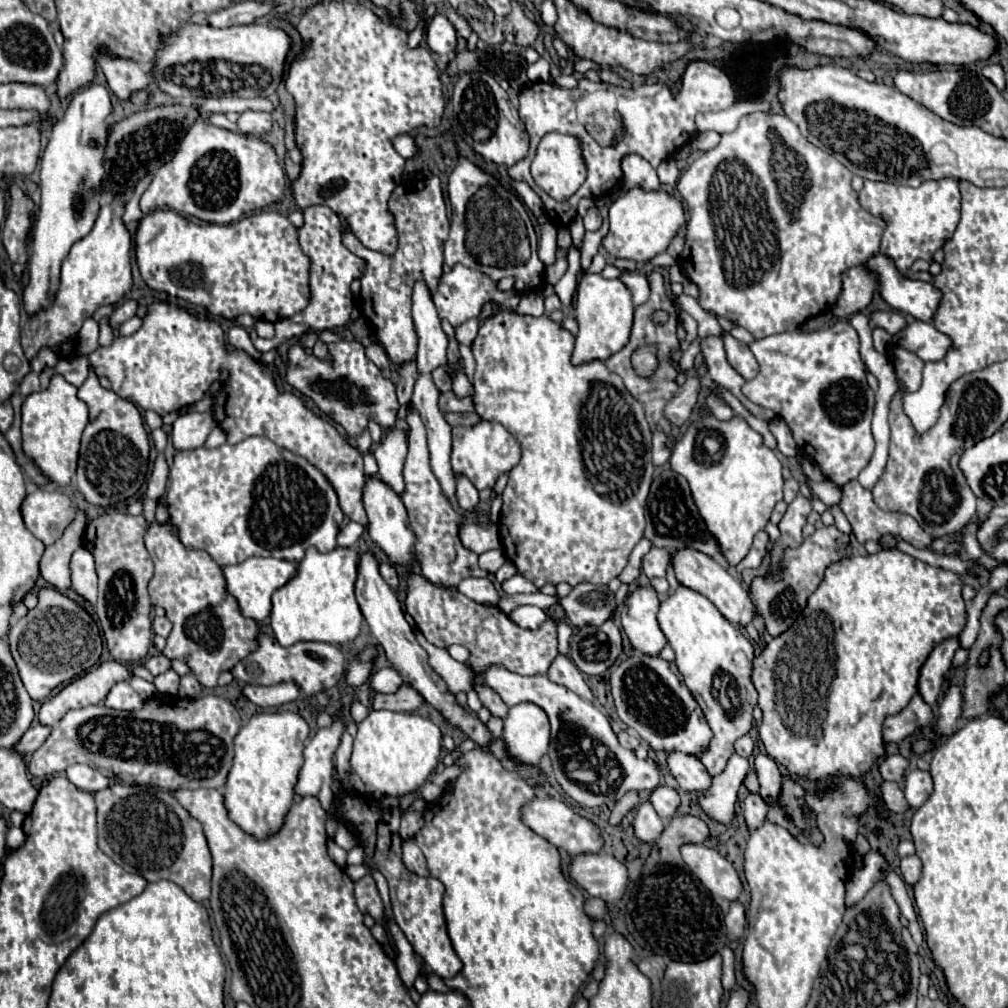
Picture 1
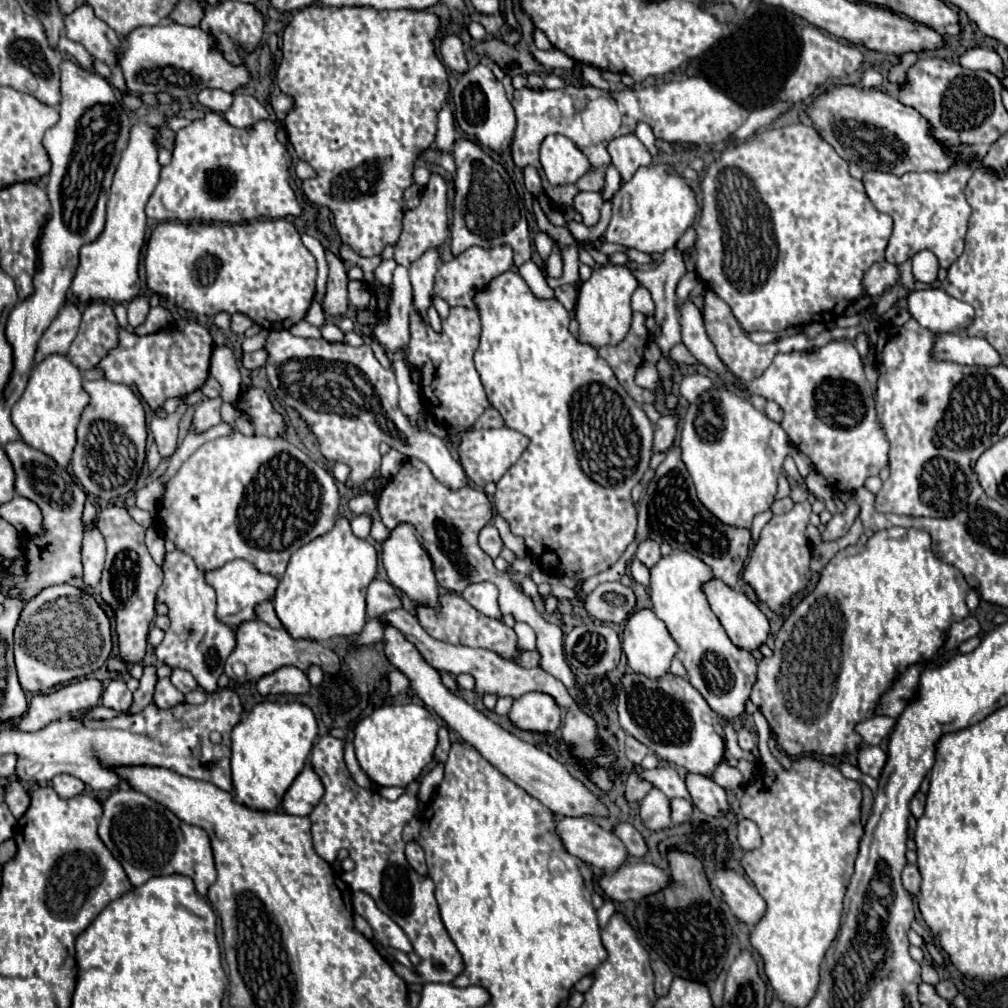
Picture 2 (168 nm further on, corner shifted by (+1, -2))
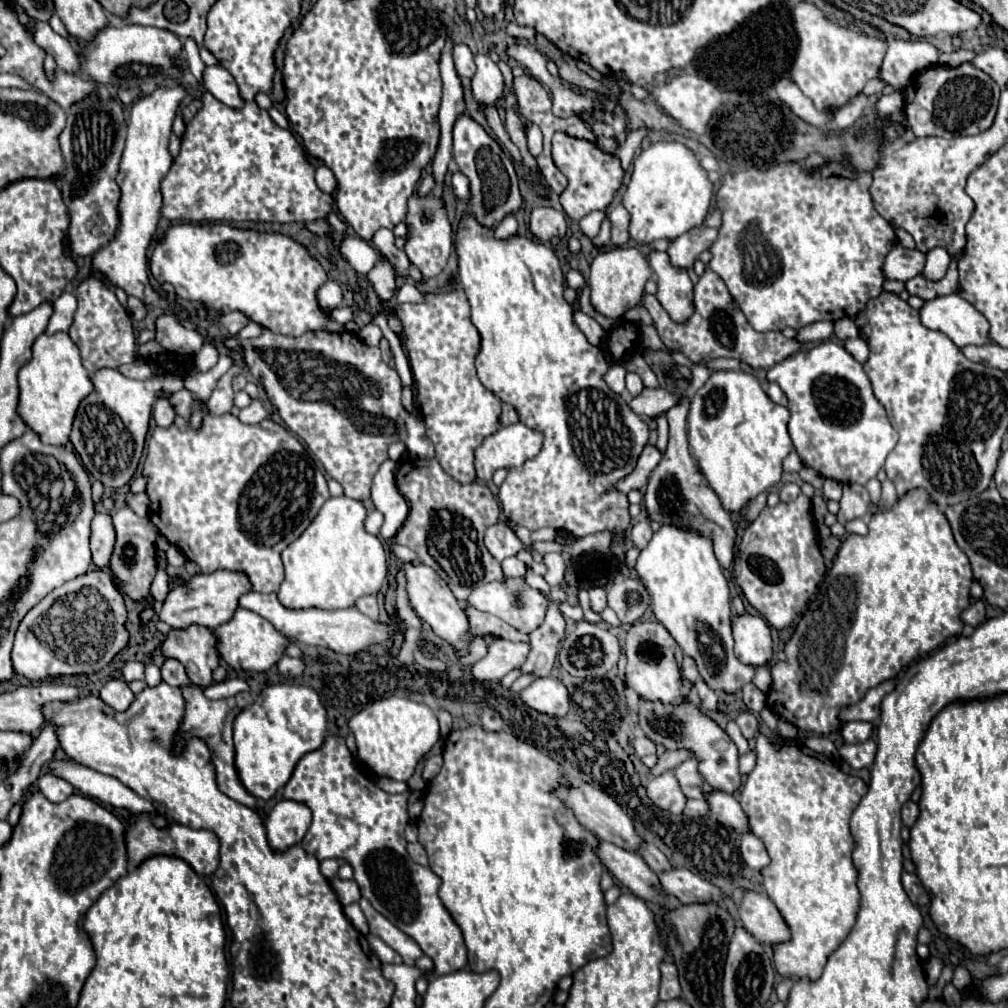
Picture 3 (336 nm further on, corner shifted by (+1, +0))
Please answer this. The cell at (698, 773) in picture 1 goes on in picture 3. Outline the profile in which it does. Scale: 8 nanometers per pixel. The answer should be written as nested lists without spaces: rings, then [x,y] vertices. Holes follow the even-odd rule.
[[[712,789],[708,795],[706,795],[706,803],[708,803],[708,809],[710,809],[710,817],[728,827],[728,829],[736,829],[736,831],[748,831],[748,819],[746,819],[746,813],[742,811],[740,803],[736,801],[734,795],[726,793],[726,791],[718,791],[718,789]]]

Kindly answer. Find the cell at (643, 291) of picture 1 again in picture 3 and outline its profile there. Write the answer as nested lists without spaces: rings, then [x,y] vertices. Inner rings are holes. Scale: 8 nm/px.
[[[706,269],[700,281],[694,285],[694,315],[686,325],[676,325],[654,295],[644,295],[642,305],[648,309],[650,317],[654,319],[662,343],[666,347],[680,349],[694,363],[714,357],[732,357],[748,365],[750,369],[770,369],[772,365],[800,351],[804,345],[798,339],[786,339],[780,331],[766,331],[766,333],[754,331],[752,325],[746,321],[744,313],[732,301],[724,281],[720,281],[720,277],[716,277],[716,273],[712,273],[710,269]]]

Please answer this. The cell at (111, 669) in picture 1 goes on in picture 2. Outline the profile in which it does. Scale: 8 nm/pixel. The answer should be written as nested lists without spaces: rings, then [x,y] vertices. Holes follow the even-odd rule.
[[[80,679],[48,695],[36,693],[30,699],[26,715],[16,719],[14,725],[20,731],[38,731],[64,715],[82,713],[96,707],[100,697],[102,683],[98,679]]]

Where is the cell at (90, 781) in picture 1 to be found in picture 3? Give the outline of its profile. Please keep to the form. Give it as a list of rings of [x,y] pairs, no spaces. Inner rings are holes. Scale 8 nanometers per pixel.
[[[54,776],[53,783],[44,783],[40,791],[42,791],[50,801],[54,801],[54,803],[66,801],[70,795],[74,795],[74,787],[72,787],[68,781],[64,781],[62,777]]]

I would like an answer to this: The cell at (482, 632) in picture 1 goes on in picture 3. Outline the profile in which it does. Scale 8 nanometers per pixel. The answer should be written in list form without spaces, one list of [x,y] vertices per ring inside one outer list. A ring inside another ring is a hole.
[[[468,605],[464,609],[468,623],[470,623],[470,637],[498,637],[498,639],[508,639],[508,641],[524,641],[526,635],[520,633],[518,629],[514,629],[512,625],[500,621],[498,617],[490,615],[490,613],[482,613],[478,609],[474,609],[472,605]]]

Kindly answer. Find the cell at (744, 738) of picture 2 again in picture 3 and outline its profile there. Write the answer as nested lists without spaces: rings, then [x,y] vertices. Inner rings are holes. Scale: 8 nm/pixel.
[[[748,711],[740,713],[740,715],[736,717],[736,723],[738,723],[738,727],[740,727],[740,731],[742,731],[742,735],[744,735],[746,739],[752,739],[752,737],[758,733],[758,721],[756,721],[756,717],[754,717],[752,713],[748,713]]]

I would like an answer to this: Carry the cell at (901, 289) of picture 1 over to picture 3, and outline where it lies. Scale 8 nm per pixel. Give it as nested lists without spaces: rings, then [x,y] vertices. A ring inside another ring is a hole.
[[[958,293],[924,301],[920,319],[924,327],[942,331],[958,347],[988,343],[986,317]]]

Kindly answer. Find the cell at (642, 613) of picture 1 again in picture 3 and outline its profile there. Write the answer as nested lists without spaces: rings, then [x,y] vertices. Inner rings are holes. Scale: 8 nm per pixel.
[[[658,621],[634,623],[626,635],[624,653],[626,653],[626,679],[630,687],[636,693],[640,693],[640,697],[648,701],[660,699],[664,703],[676,703],[688,695],[690,683],[684,683],[682,673],[680,673],[682,649],[672,639],[672,635],[664,629],[662,623]]]

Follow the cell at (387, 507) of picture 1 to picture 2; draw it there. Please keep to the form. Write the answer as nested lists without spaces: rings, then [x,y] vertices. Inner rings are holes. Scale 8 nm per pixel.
[[[398,525],[394,531],[390,531],[390,539],[382,543],[382,561],[386,567],[388,579],[394,587],[406,593],[416,605],[424,605],[440,611],[440,591],[432,571],[432,561],[428,553],[422,549],[412,525]]]

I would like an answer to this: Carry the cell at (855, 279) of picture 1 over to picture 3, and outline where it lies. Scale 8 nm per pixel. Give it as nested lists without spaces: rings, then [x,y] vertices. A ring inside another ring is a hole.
[[[894,245],[894,249],[888,253],[882,273],[886,279],[898,279],[898,281],[908,281],[922,273],[924,269],[924,253],[914,249],[908,251],[902,245]]]

